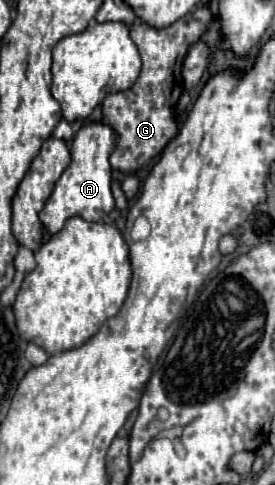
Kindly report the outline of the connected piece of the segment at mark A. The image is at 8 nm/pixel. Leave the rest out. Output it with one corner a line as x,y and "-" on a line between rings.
93,121
93,123
83,125
77,131
75,141
71,145
71,163
63,171
59,181
55,183
53,193
39,215
43,227
47,229
49,235
57,233
63,227
63,223
73,215
77,215
85,221
101,221
105,215
109,215
113,211
115,201
111,195
109,157
111,157
115,147
117,147
117,133
109,125

